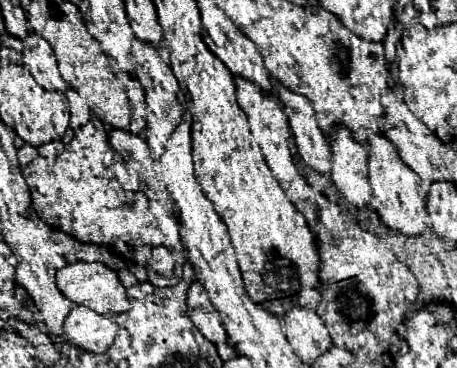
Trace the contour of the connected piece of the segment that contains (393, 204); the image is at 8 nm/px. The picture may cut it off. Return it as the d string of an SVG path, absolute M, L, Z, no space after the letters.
M358 128L354 136L362 136L362 140L368 144L370 156L368 156L368 178L372 186L372 200L370 208L380 216L380 220L398 232L404 234L420 234L426 230L426 194L428 184L418 178L408 166L402 164L396 148L382 138L374 128Z

